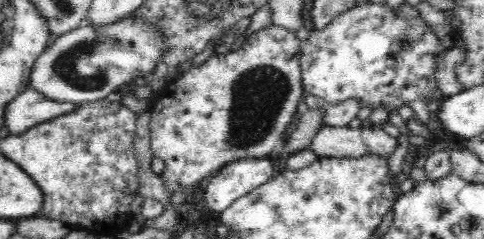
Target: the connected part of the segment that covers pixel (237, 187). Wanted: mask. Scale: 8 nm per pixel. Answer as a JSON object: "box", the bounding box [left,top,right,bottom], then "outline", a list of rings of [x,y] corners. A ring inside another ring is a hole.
{"box":[205,158,275,211],"outline":[[[270,158],[240,159],[223,166],[205,188],[208,208],[224,211],[252,190],[275,177],[274,162]]]}

